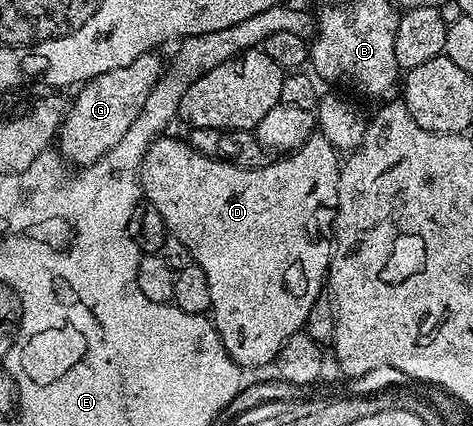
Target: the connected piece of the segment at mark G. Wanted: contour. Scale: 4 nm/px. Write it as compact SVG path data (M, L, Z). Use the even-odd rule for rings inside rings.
M153 52L138 56L138 60L126 64L126 68L102 72L75 91L76 99L67 107L58 135L58 153L65 163L72 165L73 162L76 168L93 166L126 136L130 124L134 124L134 116L142 112L142 104L146 104L166 69L165 59L163 62L158 55Z

